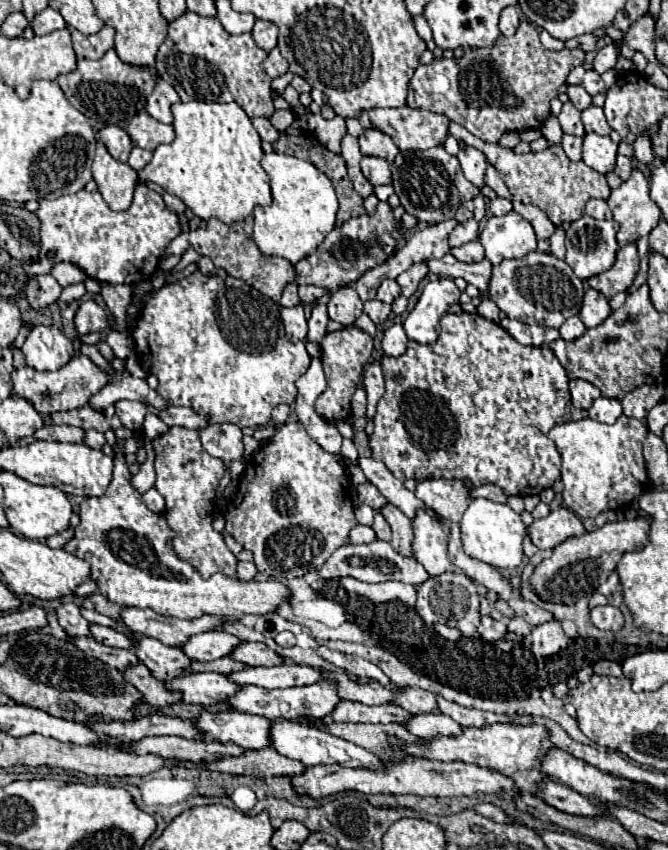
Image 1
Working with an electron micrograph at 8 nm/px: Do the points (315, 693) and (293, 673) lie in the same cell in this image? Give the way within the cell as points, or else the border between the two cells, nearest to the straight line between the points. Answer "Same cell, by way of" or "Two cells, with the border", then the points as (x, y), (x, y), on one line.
Two cells, with the border (241, 687), (243, 685), (254, 685), (259, 686), (260, 688), (266, 688), (266, 690), (286, 689), (315, 684), (317, 681), (321, 680)

